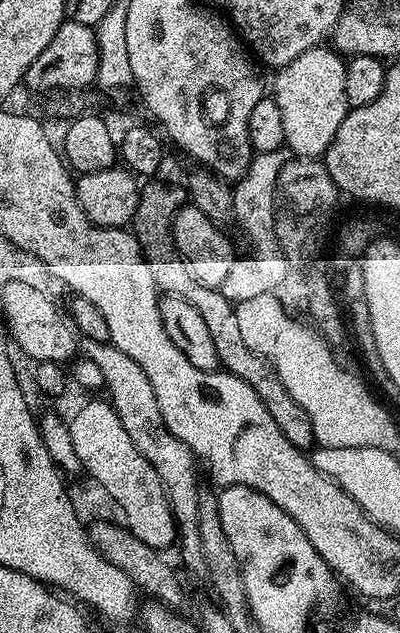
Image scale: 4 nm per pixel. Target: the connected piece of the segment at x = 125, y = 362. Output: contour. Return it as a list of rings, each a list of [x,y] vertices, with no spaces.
[[[79,336],[77,351],[80,357],[89,357],[98,365],[103,373],[104,389],[109,392],[108,399],[121,420],[133,446],[143,458],[156,470],[169,500],[170,508],[177,524],[177,538],[181,546],[181,562],[189,570],[204,571],[205,560],[203,548],[199,538],[199,500],[198,492],[201,489],[197,483],[197,459],[187,444],[183,444],[178,437],[170,434],[163,424],[163,414],[159,409],[159,402],[155,397],[155,390],[143,368],[135,360],[124,355],[110,342],[91,340],[90,337]]]

